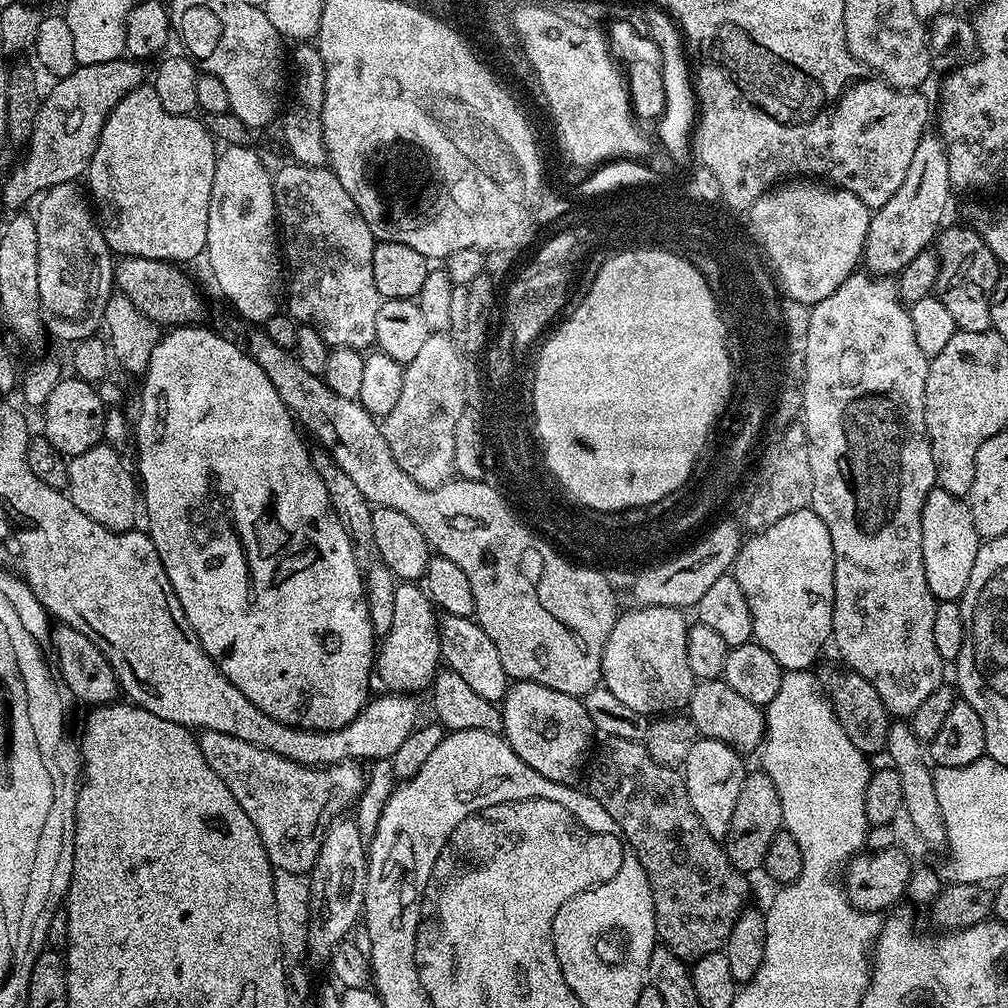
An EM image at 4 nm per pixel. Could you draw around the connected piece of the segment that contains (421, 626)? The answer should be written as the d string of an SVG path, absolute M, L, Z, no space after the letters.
M416 582L397 583L394 590L394 623L374 656L374 672L392 694L420 694L441 667L440 625L432 599Z

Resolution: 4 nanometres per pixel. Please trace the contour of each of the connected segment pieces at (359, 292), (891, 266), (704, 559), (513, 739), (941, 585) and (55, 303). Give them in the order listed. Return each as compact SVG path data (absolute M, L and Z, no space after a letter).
M288 162L285 168L275 169L272 177L272 189L274 190L274 206L276 207L276 219L278 221L278 236L282 241L282 260L286 265L286 311L288 315L303 327L318 330L318 334L322 334L322 338L328 344L329 349L371 349L376 342L374 318L378 318L378 306L382 299L378 294L378 286L374 286L374 250L378 241L373 236L370 226L366 226L366 218L362 218L358 206L354 206L354 198L350 198L350 194L346 194L346 189L343 188L342 182L338 182L338 178L332 173L331 167L307 168L304 164L295 162Z
M926 134L918 142L918 150L914 150L914 158L906 170L902 186L894 190L890 202L871 213L864 243L863 267L877 276L899 274L906 262L918 258L918 254L925 252L935 241L942 228L940 219L948 208L948 195L953 195L953 192L944 141L939 135Z
M720 522L711 529L712 536L700 540L689 552L681 551L676 554L676 563L641 571L635 577L635 584L640 592L644 592L643 606L670 606L681 610L691 609L706 594L706 589L711 586L716 576L723 576L731 571L735 565L740 545L744 541L744 534L739 523L724 524Z
M517 680L503 698L502 715L502 735L526 766L538 770L538 774L542 774L542 778L550 778L550 782L575 785L579 776L581 779L594 737L590 714L586 714L583 699L550 690L546 684Z
M937 486L926 498L926 506L922 506L920 517L922 518L922 562L926 570L926 582L937 601L959 601L966 590L966 582L970 582L970 570L974 570L974 558L978 558L978 550L982 543L982 537L974 526L974 518L970 514L968 505L961 497Z
M74 182L62 183L49 188L39 197L37 210L34 210L35 229L38 235L38 292L39 292L39 310L40 317L43 320L45 333L52 337L73 344L82 341L87 337L95 335L103 325L106 302L114 294L115 287L115 259L114 254L109 250L108 243L101 233L95 215L90 211L90 202L87 195L78 188L78 184Z

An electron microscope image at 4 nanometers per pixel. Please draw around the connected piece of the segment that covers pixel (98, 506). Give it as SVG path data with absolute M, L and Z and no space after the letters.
M107 442L95 444L86 454L78 454L68 460L68 497L86 514L94 518L98 526L106 526L111 532L126 532L137 527L138 480L126 465L120 461L115 447Z

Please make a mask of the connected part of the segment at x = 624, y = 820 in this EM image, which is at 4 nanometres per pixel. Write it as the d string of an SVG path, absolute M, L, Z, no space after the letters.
M610 736L603 742L605 744L600 749L595 749L596 757L595 752L591 757L586 772L586 788L594 798L598 798L598 802L602 802L602 806L606 806L606 811L617 822L628 845L636 851L638 862L648 874L654 898L652 915L656 917L659 943L685 962L695 962L706 954L721 951L730 938L734 922L749 903L749 877L733 866L721 841L715 840L706 826L702 826L702 818L698 818L690 802L684 777L675 767L656 762L641 741Z

